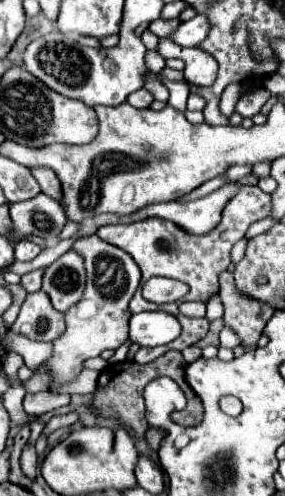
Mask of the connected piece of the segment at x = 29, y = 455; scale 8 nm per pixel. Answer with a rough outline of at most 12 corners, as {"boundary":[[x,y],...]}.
{"boundary":[[34,445],[22,449],[20,465],[26,477],[36,477]]}

